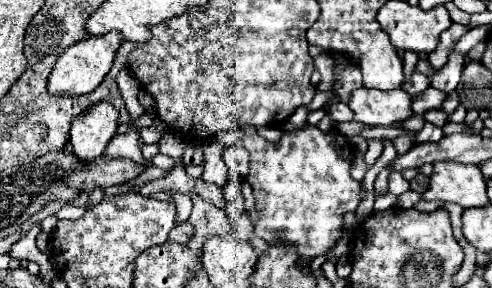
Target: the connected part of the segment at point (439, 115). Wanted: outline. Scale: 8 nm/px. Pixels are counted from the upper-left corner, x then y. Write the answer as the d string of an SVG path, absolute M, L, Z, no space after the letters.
M426 110L424 112L424 122L430 122L430 124L442 128L448 122L448 114L444 110Z

